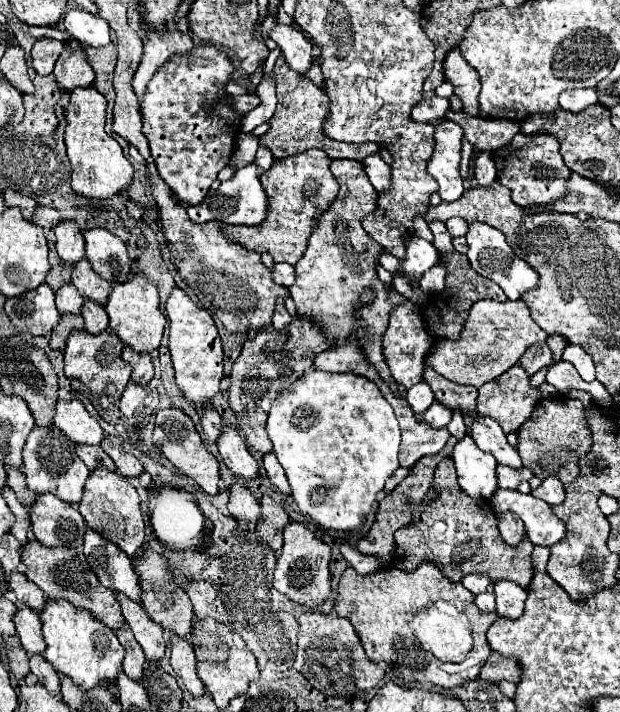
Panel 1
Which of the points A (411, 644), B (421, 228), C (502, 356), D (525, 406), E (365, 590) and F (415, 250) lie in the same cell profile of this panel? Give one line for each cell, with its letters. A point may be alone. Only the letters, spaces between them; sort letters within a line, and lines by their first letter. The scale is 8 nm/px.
A E
B
C
D
F

